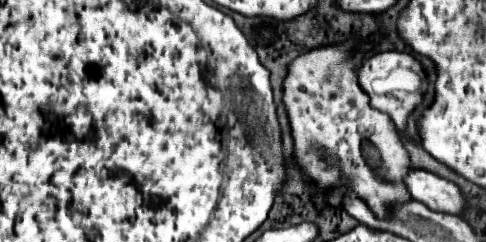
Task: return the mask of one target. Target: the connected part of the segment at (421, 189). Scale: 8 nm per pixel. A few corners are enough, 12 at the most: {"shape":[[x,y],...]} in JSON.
{"shape":[[412,170],[412,198],[434,212],[462,216],[466,198],[446,178]]}

